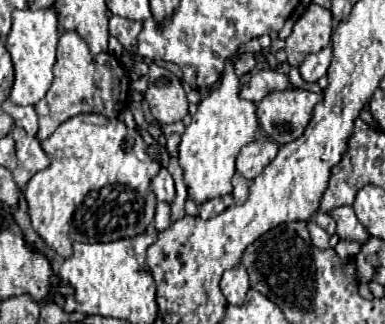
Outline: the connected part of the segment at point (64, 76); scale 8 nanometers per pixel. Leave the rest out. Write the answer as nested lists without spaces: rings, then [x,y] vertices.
[[[65,32],[59,36],[57,46],[57,62],[53,68],[53,84],[47,90],[45,98],[35,104],[39,116],[39,132],[37,138],[49,138],[59,124],[77,116],[79,112],[99,112],[107,118],[118,118],[123,104],[129,101],[128,76],[119,59],[108,52],[93,55],[87,48],[87,42],[77,32]]]

